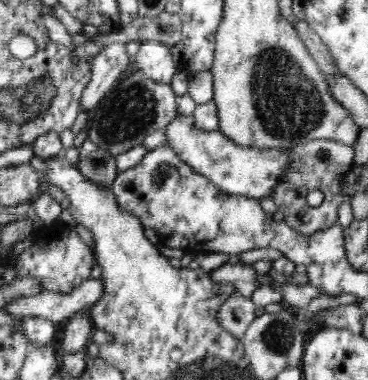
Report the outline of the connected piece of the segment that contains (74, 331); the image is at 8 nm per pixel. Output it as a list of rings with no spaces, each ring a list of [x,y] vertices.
[[[83,311],[68,319],[61,343],[65,354],[74,354],[74,352],[87,350],[87,342],[94,332],[90,313],[90,311]]]

